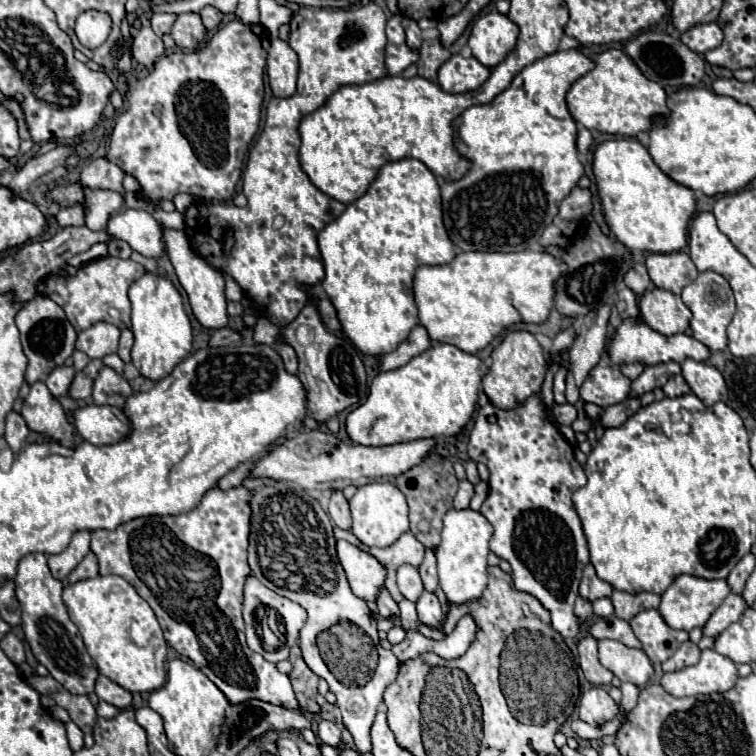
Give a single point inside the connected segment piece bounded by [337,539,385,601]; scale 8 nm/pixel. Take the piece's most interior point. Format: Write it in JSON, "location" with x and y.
{"location":[365,574]}

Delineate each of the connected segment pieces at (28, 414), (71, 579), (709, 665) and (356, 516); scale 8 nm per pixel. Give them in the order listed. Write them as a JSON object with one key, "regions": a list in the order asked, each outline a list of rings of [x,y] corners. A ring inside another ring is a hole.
{"regions":[[[[33,383],[23,401],[21,415],[31,431],[45,433],[59,443],[73,447],[73,425],[67,421],[65,411],[49,393],[45,383]]],[[[89,553],[79,565],[77,565],[77,569],[67,577],[67,585],[73,585],[73,583],[77,583],[77,581],[83,581],[83,579],[93,579],[93,577],[97,577],[99,573],[97,573],[97,557],[93,555],[93,553]]],[[[705,649],[697,665],[665,673],[661,679],[661,687],[673,697],[715,693],[715,691],[725,693],[735,685],[737,677],[739,677],[737,667],[729,657],[719,655],[713,649]]],[[[369,483],[357,489],[353,499],[349,501],[353,527],[351,533],[369,547],[389,547],[403,533],[409,531],[409,507],[405,495],[393,483]]]]}

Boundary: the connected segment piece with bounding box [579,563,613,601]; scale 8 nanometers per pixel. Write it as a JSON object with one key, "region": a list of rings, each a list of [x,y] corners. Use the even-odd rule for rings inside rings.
{"region":[[[589,563],[583,569],[583,579],[581,579],[579,595],[585,597],[585,599],[589,599],[589,601],[595,601],[599,597],[611,597],[611,593],[613,593],[613,587],[607,581],[599,579],[597,573],[595,573],[595,569],[593,569],[593,565]]]}

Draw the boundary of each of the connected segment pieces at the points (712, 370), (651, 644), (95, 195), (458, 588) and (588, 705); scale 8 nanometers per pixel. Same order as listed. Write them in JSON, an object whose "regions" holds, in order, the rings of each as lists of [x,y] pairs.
{"regions":[[[[685,359],[681,363],[683,377],[691,391],[709,407],[717,401],[727,401],[727,385],[721,371],[705,361]]],[[[645,609],[637,613],[629,625],[633,627],[635,637],[641,641],[643,651],[653,663],[663,663],[677,651],[681,643],[689,639],[687,631],[671,629],[657,609]]],[[[87,189],[87,197],[85,197],[89,215],[85,219],[85,225],[93,231],[101,231],[105,229],[111,213],[123,209],[123,199],[119,193],[115,191],[99,191],[99,189]]],[[[449,509],[443,517],[441,543],[435,549],[437,569],[439,569],[439,585],[451,603],[475,601],[481,597],[487,585],[487,555],[489,555],[489,539],[493,535],[491,523],[485,519],[481,511],[473,509]]],[[[591,687],[579,701],[579,717],[591,725],[605,723],[619,713],[619,705],[603,687]]]]}

